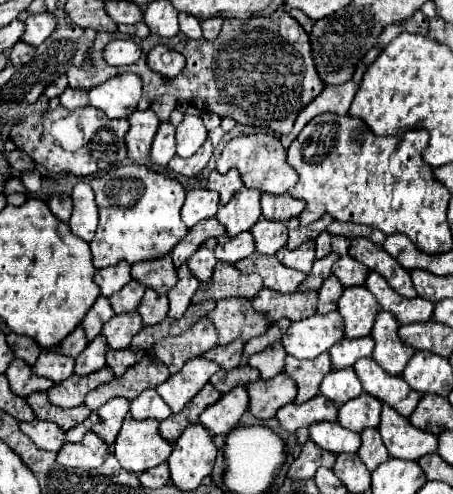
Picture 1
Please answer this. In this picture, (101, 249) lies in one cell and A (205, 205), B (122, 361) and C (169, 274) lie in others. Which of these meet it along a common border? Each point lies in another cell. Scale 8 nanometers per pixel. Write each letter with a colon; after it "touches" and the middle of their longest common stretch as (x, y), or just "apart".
A: touches (181, 209)
B: apart
C: touches (151, 259)

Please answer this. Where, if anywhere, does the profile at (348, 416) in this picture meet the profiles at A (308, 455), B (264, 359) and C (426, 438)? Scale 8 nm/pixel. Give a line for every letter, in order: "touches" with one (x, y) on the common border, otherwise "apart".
A: apart
B: apart
C: touches (380, 415)

